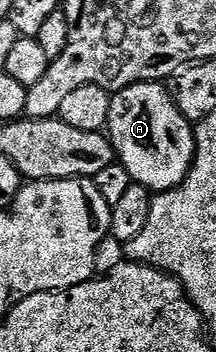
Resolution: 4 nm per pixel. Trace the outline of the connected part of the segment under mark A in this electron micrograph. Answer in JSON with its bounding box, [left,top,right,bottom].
[108,82,194,193]

